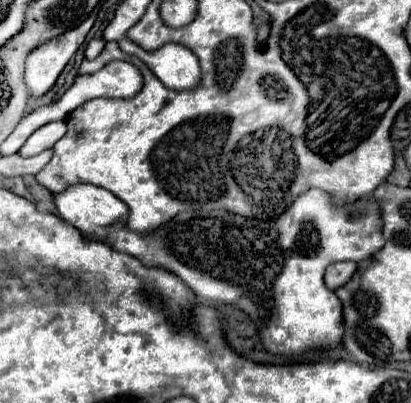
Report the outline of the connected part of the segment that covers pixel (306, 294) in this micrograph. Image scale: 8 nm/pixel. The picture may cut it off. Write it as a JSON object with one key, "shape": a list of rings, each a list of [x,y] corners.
{"shape":[[[74,184],[66,192],[52,194],[62,220],[92,238],[106,238],[116,250],[140,258],[146,266],[162,266],[186,282],[196,296],[208,302],[236,302],[256,324],[264,346],[274,354],[300,354],[308,348],[332,348],[342,344],[342,306],[332,290],[326,288],[322,276],[328,264],[338,260],[364,260],[384,246],[380,208],[372,196],[364,196],[350,206],[334,208],[330,196],[322,190],[308,190],[272,222],[246,220],[224,210],[214,212],[182,212],[168,224],[150,234],[134,234],[126,230],[128,206],[106,188],[94,184]]]}

